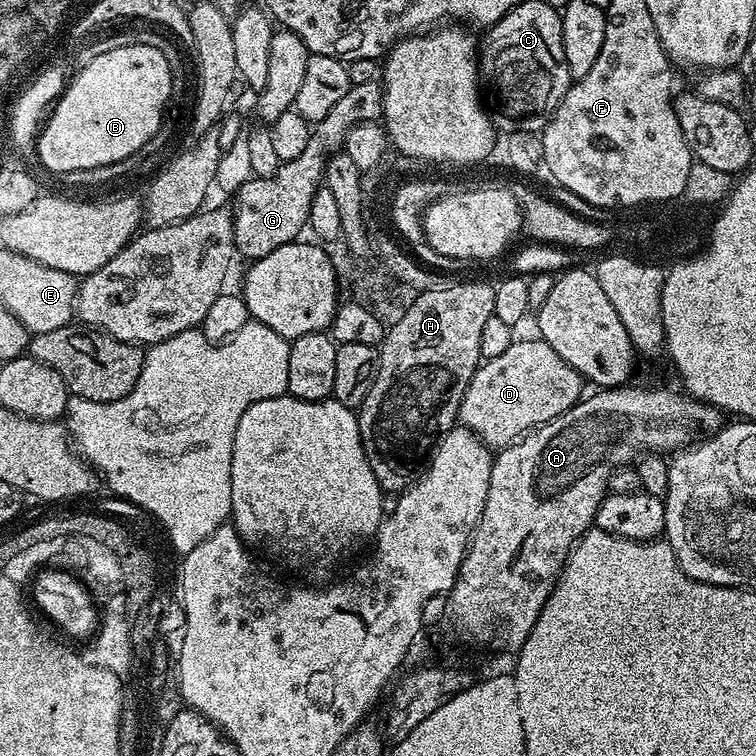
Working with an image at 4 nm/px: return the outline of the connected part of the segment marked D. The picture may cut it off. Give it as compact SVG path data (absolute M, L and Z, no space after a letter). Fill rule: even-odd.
M516 338L500 357L483 361L476 369L474 378L470 378L470 386L462 398L459 423L469 428L489 448L499 450L516 443L521 436L531 432L532 429L541 428L546 422L566 414L566 410L580 403L585 392L584 377L578 374L578 370L562 362L562 358L558 358L554 346L539 338L533 340Z

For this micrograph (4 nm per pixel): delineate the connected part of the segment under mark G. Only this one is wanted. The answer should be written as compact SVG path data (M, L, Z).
M376 82L354 84L330 109L326 118L315 121L310 142L306 142L306 150L302 150L298 158L283 161L273 176L249 178L236 196L236 208L232 212L235 251L239 255L241 252L245 261L251 262L266 258L266 254L270 254L270 250L278 250L278 246L293 243L299 237L296 235L308 224L310 206L325 179L330 154L343 149L346 134L354 125L367 120L379 121L383 115L384 93L381 85Z

